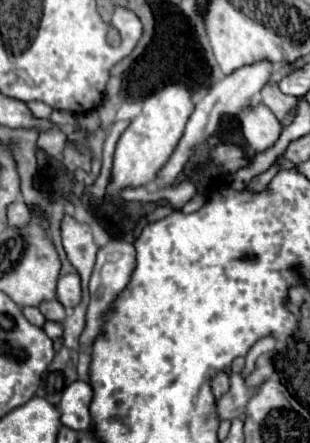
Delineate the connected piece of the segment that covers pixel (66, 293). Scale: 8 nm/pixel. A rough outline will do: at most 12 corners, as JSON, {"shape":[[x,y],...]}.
{"shape":[[66,274],[58,280],[62,306],[76,306],[82,298],[80,276]]}

